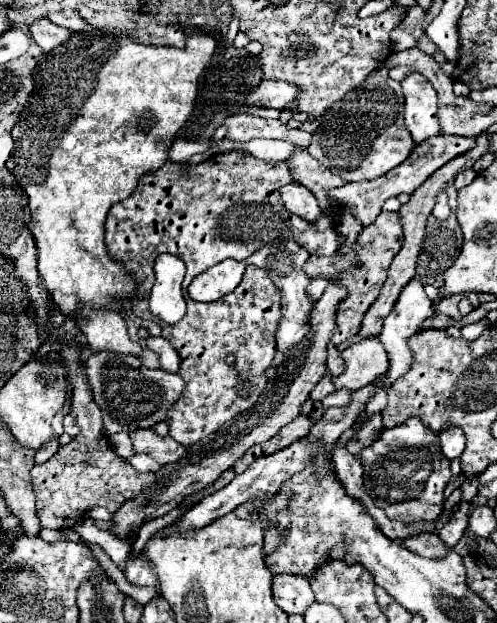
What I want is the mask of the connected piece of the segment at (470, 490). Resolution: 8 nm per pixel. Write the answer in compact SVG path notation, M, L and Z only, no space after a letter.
M466 479L462 485L462 501L472 501L478 493L478 479Z

